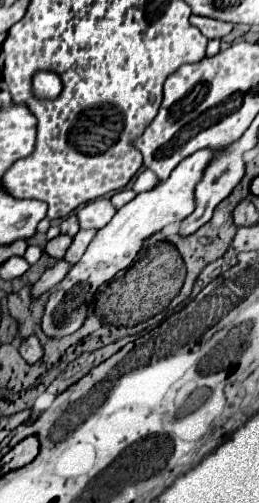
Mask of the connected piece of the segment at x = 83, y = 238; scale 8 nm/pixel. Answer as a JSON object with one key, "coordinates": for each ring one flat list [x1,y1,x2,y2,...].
{"coordinates":[[89,229,89,231,79,231,79,233,75,235,75,241,73,241,73,245,69,247,65,259,69,259,71,263,77,263,77,261,81,259,81,255,85,253,85,249,89,247,89,241,93,241,93,235,97,235,95,229,93,229,93,231,91,231,91,229]]}

